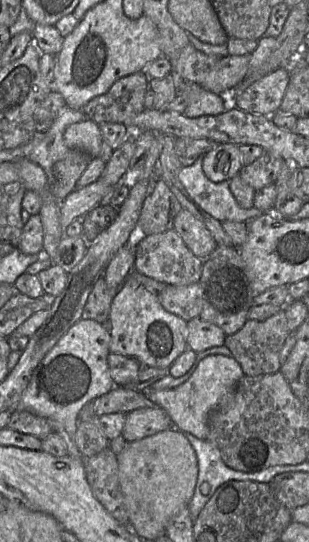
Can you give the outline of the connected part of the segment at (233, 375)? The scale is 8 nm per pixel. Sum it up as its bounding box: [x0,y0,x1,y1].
[141,354,243,440]

